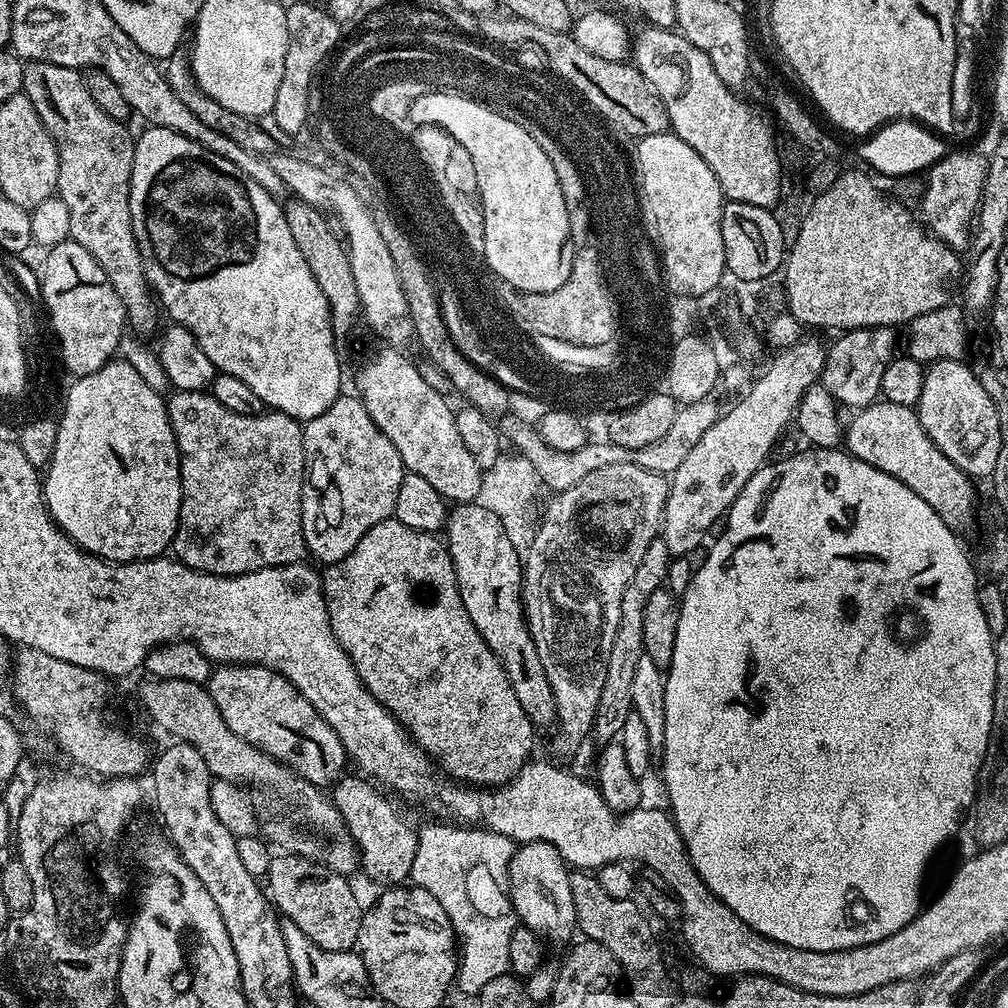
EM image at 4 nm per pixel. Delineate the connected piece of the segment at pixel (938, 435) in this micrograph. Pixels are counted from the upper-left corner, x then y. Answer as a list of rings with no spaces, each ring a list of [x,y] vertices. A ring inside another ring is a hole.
[[[935,360],[927,365],[924,381],[922,382],[922,398],[916,404],[916,415],[920,418],[920,425],[926,434],[958,466],[967,476],[973,478],[991,477],[994,466],[998,466],[998,446],[1002,445],[1002,434],[999,430],[998,410],[995,403],[982,388],[977,373],[967,368],[964,360]]]

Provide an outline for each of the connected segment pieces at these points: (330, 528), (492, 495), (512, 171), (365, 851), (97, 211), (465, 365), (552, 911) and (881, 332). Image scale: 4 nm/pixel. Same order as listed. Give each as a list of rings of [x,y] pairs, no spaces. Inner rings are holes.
[[[341,394],[318,418],[307,421],[304,429],[304,455],[306,457],[306,479],[302,498],[302,534],[304,546],[313,552],[324,566],[337,564],[358,546],[358,542],[378,522],[389,519],[396,511],[398,486],[402,486],[405,466],[394,442],[378,430],[374,418],[366,410],[359,395]]]
[[[507,436],[501,437],[499,442],[499,458],[494,466],[483,471],[484,482],[479,490],[479,503],[484,504],[497,514],[503,524],[503,529],[507,531],[510,542],[521,555],[525,555],[533,538],[536,536],[539,509],[531,506],[534,498],[530,489],[538,488],[540,492],[546,490],[545,479],[540,469],[536,468],[535,461],[532,461],[524,448],[520,447],[514,439]],[[527,478],[527,480],[525,480]],[[535,517],[535,518],[534,518]]]
[[[439,90],[422,94],[412,105],[409,106],[409,118],[418,124],[431,124],[434,127],[440,127],[449,132],[466,148],[466,154],[470,154],[473,159],[474,168],[477,170],[477,190],[480,192],[481,210],[484,212],[485,224],[485,261],[488,267],[494,270],[510,286],[514,286],[521,294],[531,294],[533,292],[544,292],[558,290],[572,270],[572,261],[566,255],[566,249],[569,247],[568,214],[566,199],[563,198],[562,186],[558,182],[558,174],[554,166],[551,165],[549,158],[542,152],[541,146],[526,132],[515,128],[513,124],[507,124],[500,120],[500,115],[492,115],[490,109],[484,102],[472,99],[469,96],[457,94],[455,91]]]
[[[345,774],[331,785],[330,795],[350,834],[354,838],[356,847],[360,850],[362,872],[372,880],[384,884],[380,886],[400,886],[411,877],[416,853],[417,829],[411,828],[400,817],[400,812],[383,796],[385,793],[371,779],[363,775]]]
[[[31,61],[24,70],[23,95],[34,102],[38,118],[42,118],[56,143],[60,158],[56,192],[70,210],[71,239],[94,254],[98,266],[102,266],[106,278],[110,278],[114,294],[122,298],[124,314],[131,327],[133,324],[142,334],[155,333],[158,304],[144,273],[130,218],[130,178],[136,142],[133,133],[128,133],[129,125],[110,118],[110,114],[94,102],[87,79],[75,68]]]
[[[389,222],[381,224],[382,238],[386,238],[386,246],[390,249],[390,255],[394,258],[394,266],[398,266],[398,278],[402,282],[403,292],[406,294],[407,305],[410,306],[410,314],[413,326],[415,326],[415,341],[426,352],[429,363],[435,365],[441,377],[467,400],[471,407],[478,408],[489,414],[504,411],[511,398],[510,392],[491,376],[485,375],[480,368],[476,368],[460,352],[445,324],[444,315],[441,312],[439,293],[433,279],[428,276],[429,265],[420,260],[419,253],[409,245],[410,237],[404,232],[403,227],[394,226]]]
[[[530,842],[521,844],[513,851],[512,861],[508,867],[508,896],[512,899],[512,909],[521,925],[534,930],[545,941],[573,939],[572,932],[577,931],[574,894],[570,890],[570,868],[564,863],[562,854],[550,842]]]
[[[849,328],[841,331],[833,344],[827,345],[822,382],[837,405],[859,410],[877,403],[882,374],[886,374],[886,366],[890,366],[898,352],[896,334],[890,328]]]

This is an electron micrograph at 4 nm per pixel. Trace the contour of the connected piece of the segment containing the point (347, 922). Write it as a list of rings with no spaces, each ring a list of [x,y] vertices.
[[[276,854],[272,857],[270,870],[266,877],[266,892],[277,913],[283,919],[294,922],[294,926],[298,926],[298,930],[302,930],[302,934],[306,934],[310,942],[314,942],[327,952],[350,952],[356,948],[358,930],[362,926],[365,909],[360,908],[360,900],[348,883],[345,877],[331,872],[328,868],[323,868],[315,860],[307,860],[305,856]]]

